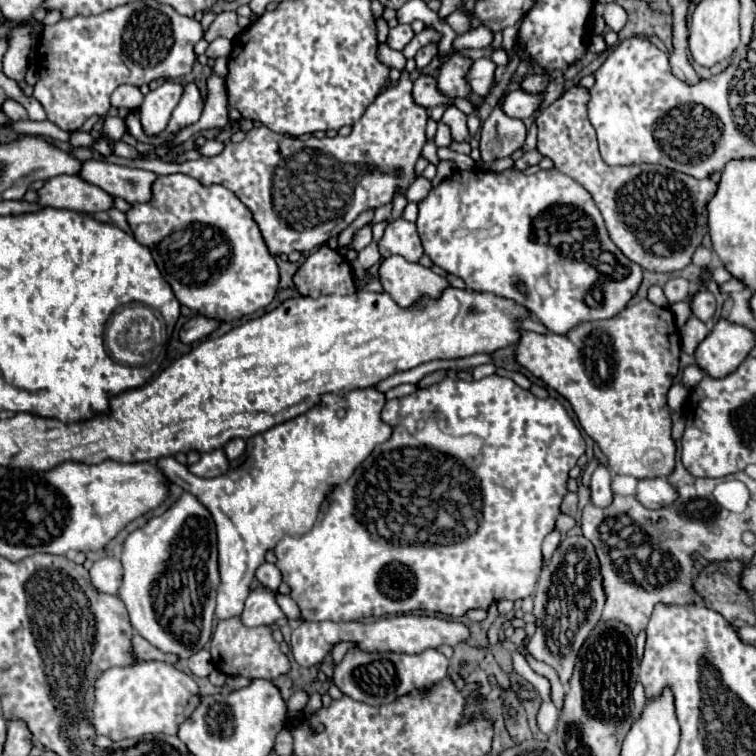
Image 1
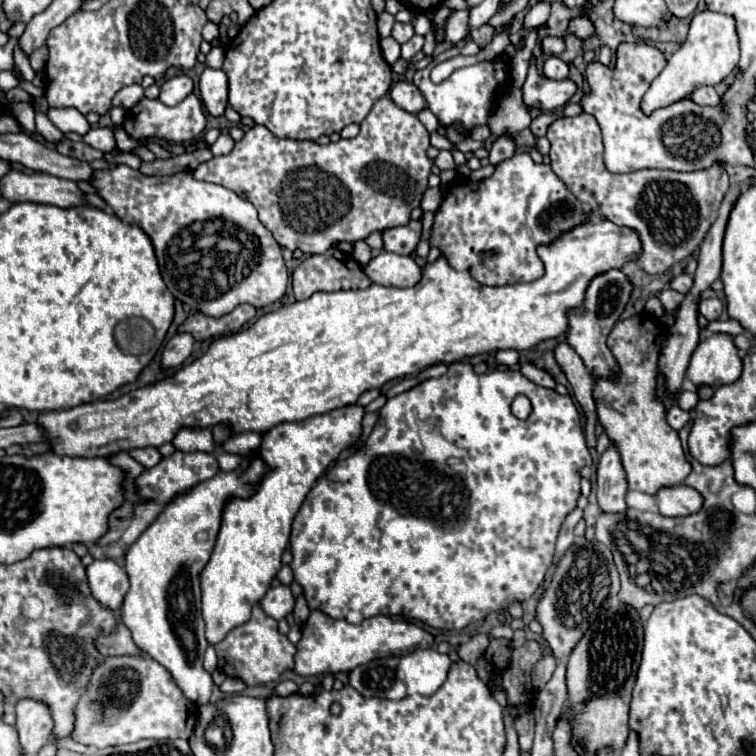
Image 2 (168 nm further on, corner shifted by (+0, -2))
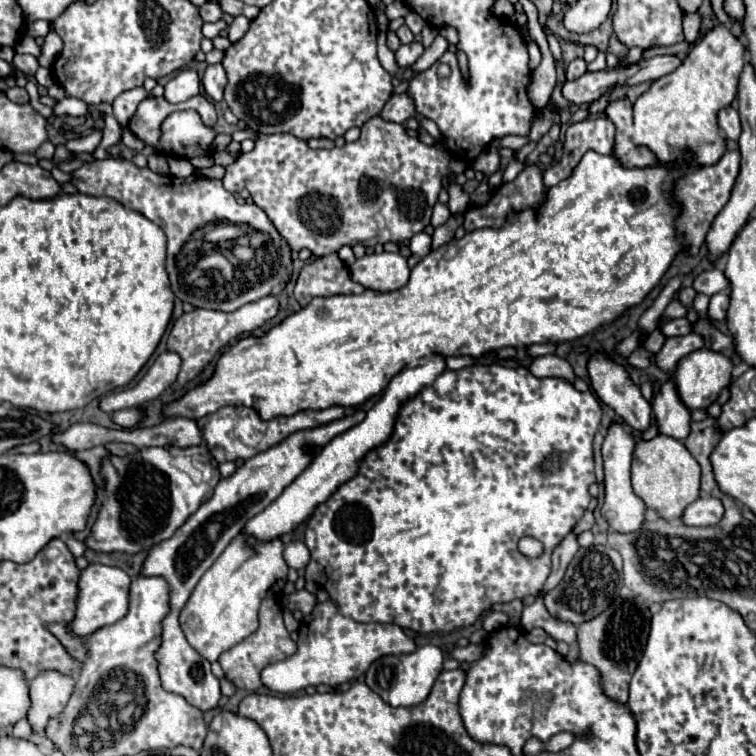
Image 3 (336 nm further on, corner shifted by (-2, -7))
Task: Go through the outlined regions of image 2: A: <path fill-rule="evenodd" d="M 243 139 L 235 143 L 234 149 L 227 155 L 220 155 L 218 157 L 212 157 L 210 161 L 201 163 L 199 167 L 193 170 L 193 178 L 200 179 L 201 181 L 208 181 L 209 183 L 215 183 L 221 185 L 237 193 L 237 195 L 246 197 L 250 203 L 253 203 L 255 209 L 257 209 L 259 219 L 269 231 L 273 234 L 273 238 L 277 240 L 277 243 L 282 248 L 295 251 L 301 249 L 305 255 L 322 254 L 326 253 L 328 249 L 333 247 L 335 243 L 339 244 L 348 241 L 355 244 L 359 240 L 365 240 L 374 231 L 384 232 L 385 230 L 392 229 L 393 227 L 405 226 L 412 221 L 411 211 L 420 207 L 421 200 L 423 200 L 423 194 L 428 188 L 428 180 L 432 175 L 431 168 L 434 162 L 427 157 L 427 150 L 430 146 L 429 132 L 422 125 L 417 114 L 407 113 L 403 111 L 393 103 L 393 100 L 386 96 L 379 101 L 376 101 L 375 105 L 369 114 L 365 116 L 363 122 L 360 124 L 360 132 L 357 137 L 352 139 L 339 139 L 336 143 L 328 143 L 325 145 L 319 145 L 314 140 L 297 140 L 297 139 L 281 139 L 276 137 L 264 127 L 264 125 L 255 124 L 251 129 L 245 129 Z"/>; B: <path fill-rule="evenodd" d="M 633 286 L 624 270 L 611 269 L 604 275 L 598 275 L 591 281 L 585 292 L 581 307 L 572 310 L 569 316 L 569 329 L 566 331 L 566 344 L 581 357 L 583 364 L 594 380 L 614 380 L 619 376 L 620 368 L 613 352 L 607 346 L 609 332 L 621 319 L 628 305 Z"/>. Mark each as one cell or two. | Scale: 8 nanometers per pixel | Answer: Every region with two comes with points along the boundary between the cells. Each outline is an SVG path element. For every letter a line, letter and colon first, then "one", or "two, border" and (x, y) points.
A: one
B: one

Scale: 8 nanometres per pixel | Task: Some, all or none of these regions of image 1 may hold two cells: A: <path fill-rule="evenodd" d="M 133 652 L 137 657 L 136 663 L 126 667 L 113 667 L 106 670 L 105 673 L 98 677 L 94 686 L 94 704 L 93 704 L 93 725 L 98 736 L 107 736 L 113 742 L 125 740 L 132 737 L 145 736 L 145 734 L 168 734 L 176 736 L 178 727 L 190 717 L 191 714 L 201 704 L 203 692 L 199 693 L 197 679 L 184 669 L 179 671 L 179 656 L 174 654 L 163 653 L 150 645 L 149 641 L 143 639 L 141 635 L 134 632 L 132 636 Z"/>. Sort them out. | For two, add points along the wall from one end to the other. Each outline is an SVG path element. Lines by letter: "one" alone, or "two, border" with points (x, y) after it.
A: two, border (138, 661), (152, 659), (178, 665)

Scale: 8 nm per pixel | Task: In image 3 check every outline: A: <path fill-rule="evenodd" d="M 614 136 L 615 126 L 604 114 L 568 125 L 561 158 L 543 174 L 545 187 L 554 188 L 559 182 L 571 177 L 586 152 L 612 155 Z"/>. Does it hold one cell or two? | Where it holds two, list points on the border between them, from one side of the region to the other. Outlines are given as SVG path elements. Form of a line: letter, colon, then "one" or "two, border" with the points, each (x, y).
A: one

